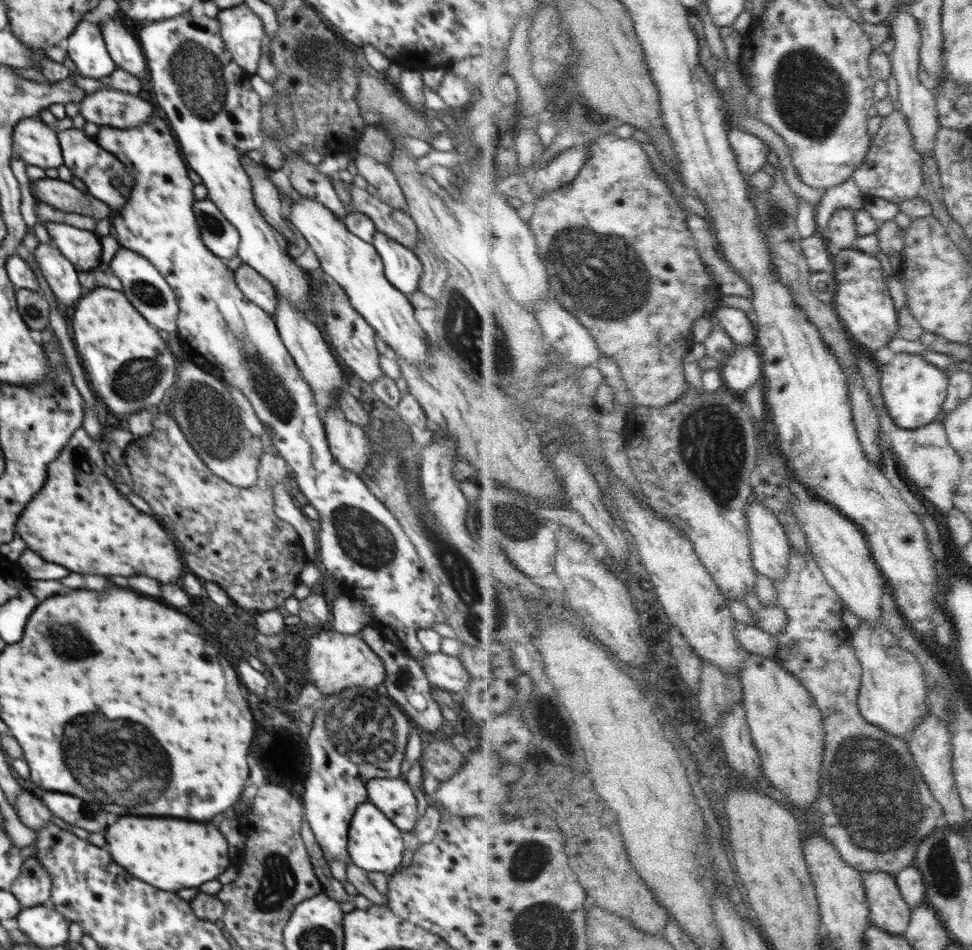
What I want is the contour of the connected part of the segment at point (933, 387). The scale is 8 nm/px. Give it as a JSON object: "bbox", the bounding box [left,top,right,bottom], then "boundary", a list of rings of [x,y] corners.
{"bbox":[880,353,946,429],"boundary":[[[898,353],[889,363],[880,367],[883,377],[883,395],[886,407],[902,428],[917,429],[929,425],[944,408],[946,402],[946,374],[936,368],[922,354]]]}

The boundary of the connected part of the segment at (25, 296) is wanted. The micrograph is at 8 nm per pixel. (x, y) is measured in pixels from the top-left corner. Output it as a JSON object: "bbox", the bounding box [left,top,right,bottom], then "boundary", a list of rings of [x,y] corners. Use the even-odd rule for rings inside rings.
{"bbox":[15,289,51,331],"boundary":[[[18,289],[15,292],[17,310],[27,324],[28,329],[44,331],[49,328],[51,308],[43,292]]]}

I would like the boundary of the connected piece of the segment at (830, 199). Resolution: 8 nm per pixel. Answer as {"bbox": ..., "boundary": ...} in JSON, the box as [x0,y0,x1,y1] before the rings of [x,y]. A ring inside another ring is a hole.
{"bbox":[818,177,867,241],"boundary":[[[855,177],[844,184],[832,187],[824,192],[824,197],[818,206],[819,232],[824,235],[826,241],[830,238],[830,221],[839,208],[864,209],[867,203],[866,196]]]}

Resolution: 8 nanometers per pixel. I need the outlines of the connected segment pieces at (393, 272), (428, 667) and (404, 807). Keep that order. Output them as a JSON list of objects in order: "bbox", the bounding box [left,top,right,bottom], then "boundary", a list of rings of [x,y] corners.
[{"bbox":[373,230,423,296],"boundary":[[[378,230],[374,233],[373,245],[382,260],[388,282],[406,296],[416,292],[423,265],[414,251]]]},{"bbox":[421,653,470,695],"boundary":[[[429,653],[421,663],[427,679],[432,687],[436,687],[443,693],[450,692],[458,695],[465,692],[470,682],[469,670],[464,663],[454,655],[445,653]]]},{"bbox":[366,777,418,831],"boundary":[[[404,777],[371,779],[366,783],[368,801],[400,831],[412,831],[418,821],[418,803]]]}]

